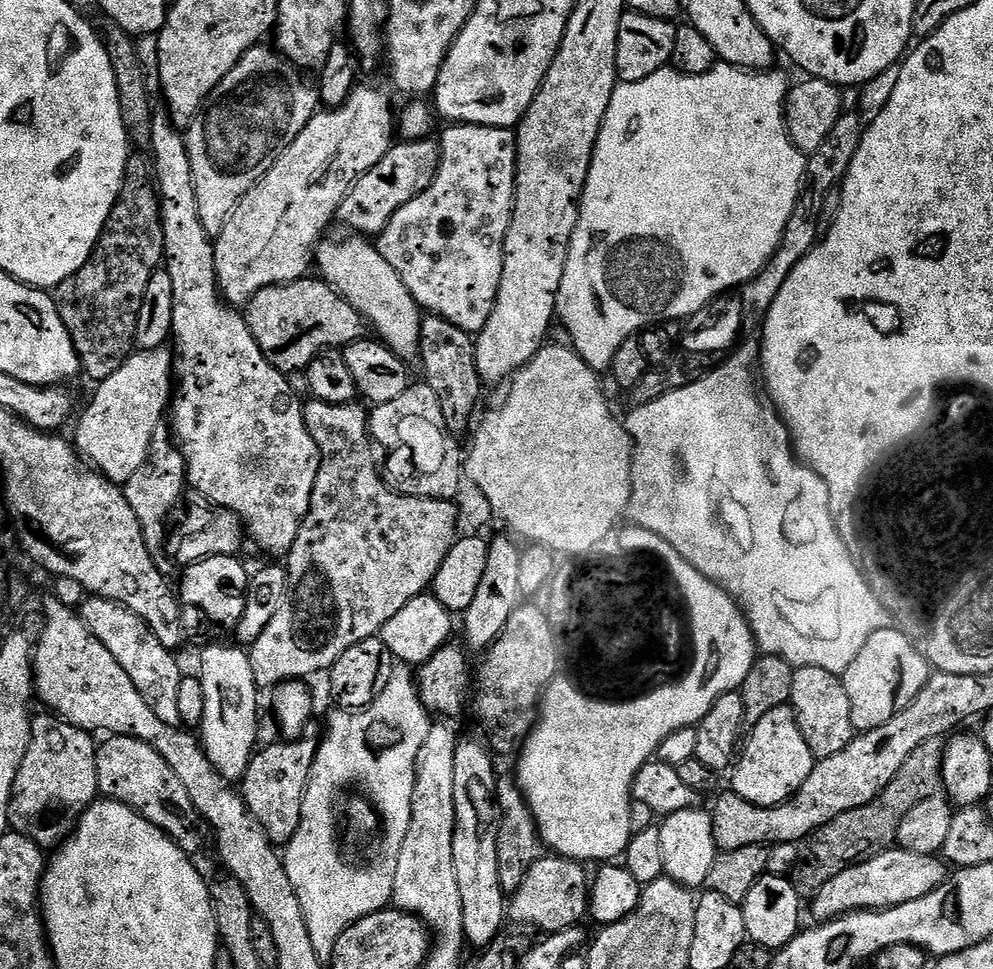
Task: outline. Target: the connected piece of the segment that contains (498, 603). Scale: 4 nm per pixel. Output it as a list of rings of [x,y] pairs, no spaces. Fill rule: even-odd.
[[[500,536],[491,541],[488,547],[488,565],[486,574],[482,576],[482,583],[478,586],[478,594],[474,594],[474,602],[462,613],[464,620],[464,634],[468,638],[467,647],[477,654],[491,648],[492,643],[500,637],[504,627],[510,622],[510,616],[522,603],[522,558],[521,545],[516,545],[515,539],[507,540]],[[513,540],[513,541],[512,541]],[[472,648],[473,649],[472,649]]]

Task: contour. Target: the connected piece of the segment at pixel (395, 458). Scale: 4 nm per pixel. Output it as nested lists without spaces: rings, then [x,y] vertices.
[[[413,382],[394,402],[375,405],[370,412],[373,441],[388,451],[386,479],[401,496],[425,496],[455,501],[462,480],[460,440],[447,428],[439,398],[426,382]]]

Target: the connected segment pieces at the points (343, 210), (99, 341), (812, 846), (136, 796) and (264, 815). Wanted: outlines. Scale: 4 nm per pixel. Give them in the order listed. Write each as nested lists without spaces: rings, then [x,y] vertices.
[[[425,138],[393,143],[391,150],[386,154],[386,158],[382,158],[382,162],[378,162],[378,166],[374,166],[362,178],[358,178],[356,185],[348,191],[348,196],[342,202],[338,213],[339,219],[341,221],[344,219],[345,226],[353,233],[363,234],[368,238],[375,237],[384,231],[384,227],[390,222],[390,218],[394,218],[394,214],[399,208],[406,206],[406,202],[418,198],[418,194],[422,194],[432,185],[439,168],[440,145],[435,139]]]
[[[132,154],[128,158],[128,174],[124,178],[124,188],[120,191],[118,202],[114,206],[114,210],[110,214],[107,226],[104,227],[104,233],[100,236],[100,241],[96,243],[96,249],[92,251],[92,257],[86,261],[84,268],[75,272],[70,278],[66,278],[54,290],[54,299],[60,306],[60,313],[64,319],[64,325],[68,327],[68,332],[72,336],[72,341],[76,346],[76,352],[80,355],[80,361],[85,373],[89,372],[96,382],[104,380],[110,374],[114,374],[114,370],[118,370],[118,366],[122,366],[128,361],[136,348],[136,331],[138,330],[138,318],[140,311],[144,305],[146,298],[146,286],[150,286],[150,278],[154,278],[154,274],[161,271],[162,265],[165,263],[166,257],[164,254],[164,218],[160,214],[160,205],[162,197],[158,191],[158,181],[154,171],[154,164],[151,159],[148,160],[144,154]]]
[[[930,738],[930,742],[922,742],[910,758],[906,758],[906,766],[898,770],[896,779],[874,798],[874,802],[866,802],[866,806],[858,806],[858,810],[846,810],[846,814],[838,814],[834,822],[826,822],[803,841],[798,873],[798,884],[805,893],[814,894],[834,874],[842,874],[855,864],[864,864],[870,858],[882,854],[888,848],[897,847],[898,830],[902,826],[902,818],[918,806],[918,802],[926,802],[926,798],[941,795],[944,788],[945,741],[941,738]]]
[[[112,736],[105,740],[108,741],[99,745],[96,754],[101,793],[105,797],[129,804],[135,812],[142,813],[151,824],[163,830],[185,852],[195,853],[195,848],[200,844],[200,832],[196,829],[196,823],[201,823],[202,817],[190,794],[186,794],[182,778],[174,774],[166,758],[162,758],[162,754],[154,750],[154,746],[138,738]]]
[[[308,739],[284,740],[269,748],[261,747],[253,755],[242,781],[242,795],[248,809],[259,818],[268,837],[277,846],[290,843],[302,822],[302,808],[318,747],[315,739]]]

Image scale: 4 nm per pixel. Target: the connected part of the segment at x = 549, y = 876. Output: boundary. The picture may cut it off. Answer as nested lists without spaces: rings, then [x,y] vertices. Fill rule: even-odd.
[[[557,855],[542,856],[540,860],[529,865],[527,876],[522,886],[517,892],[513,893],[510,903],[507,905],[506,912],[516,924],[526,924],[534,928],[542,930],[541,932],[551,934],[553,932],[561,932],[564,929],[577,927],[584,916],[587,917],[591,907],[591,875],[581,861],[572,860],[568,857],[560,857]]]

